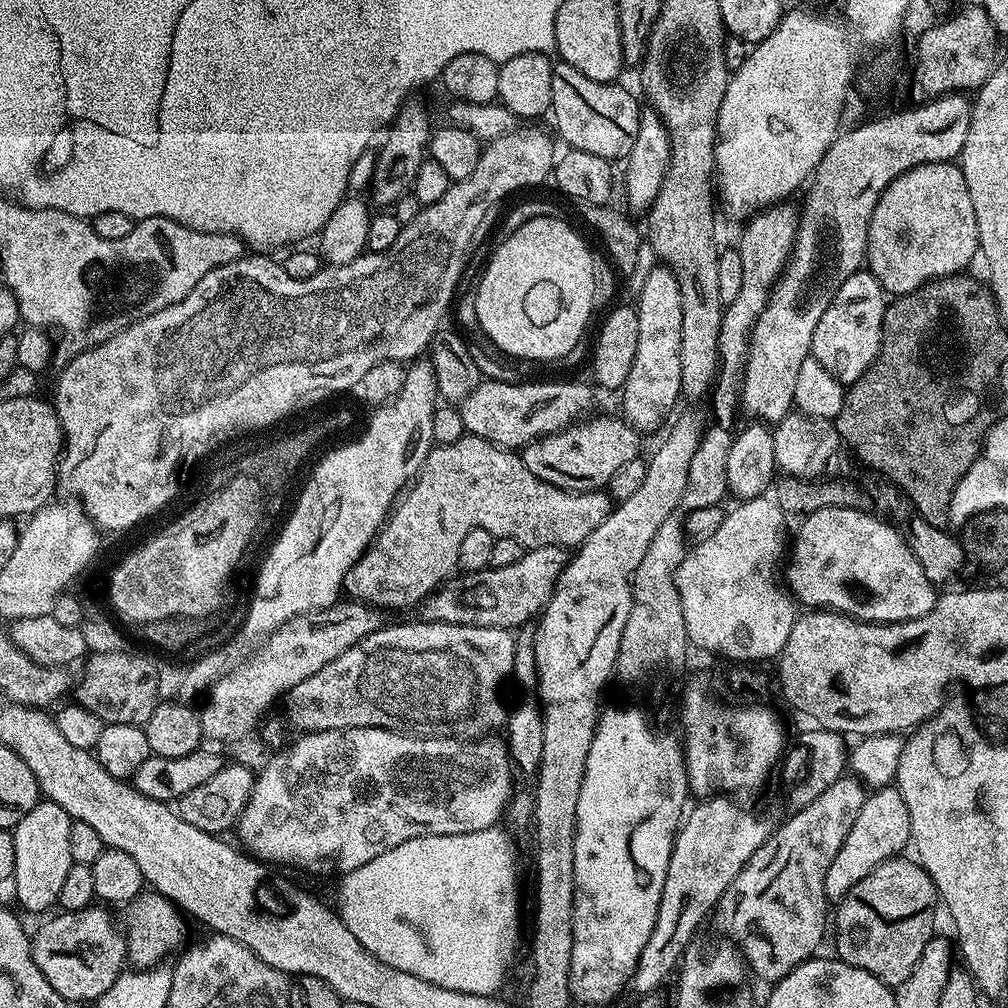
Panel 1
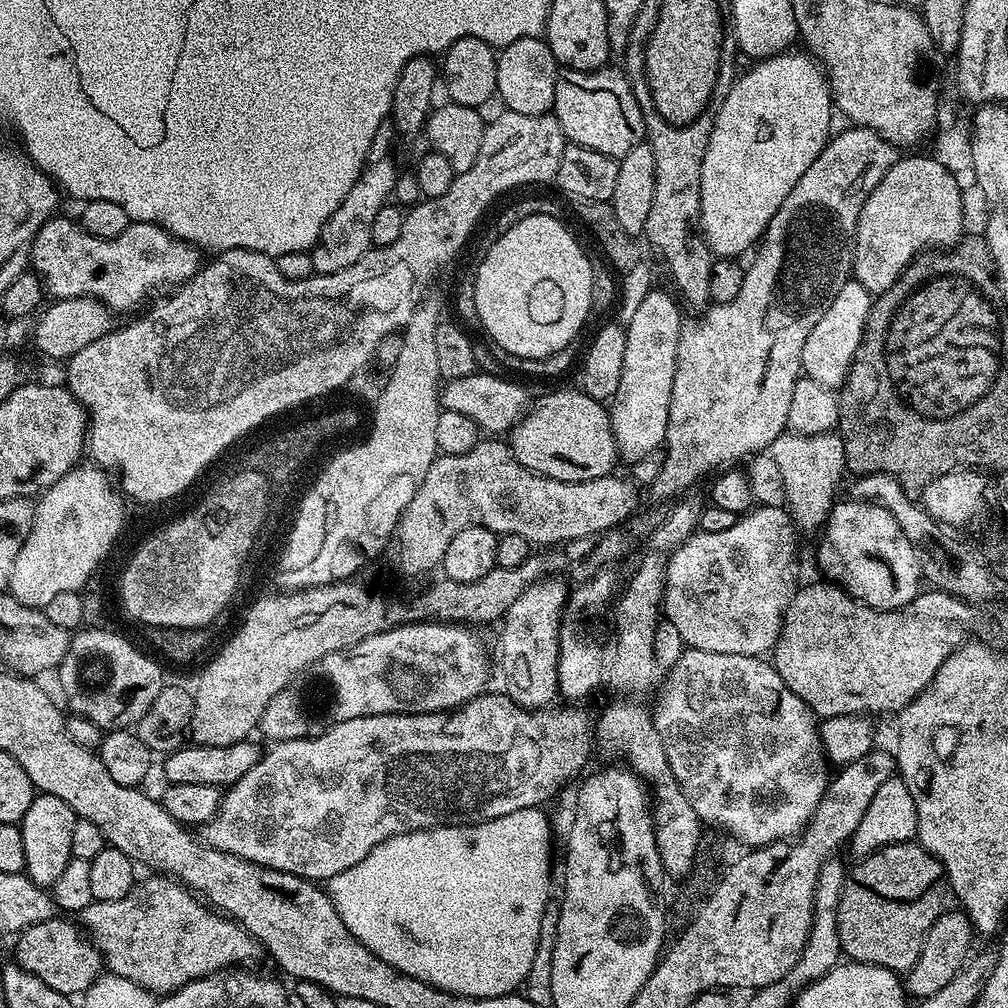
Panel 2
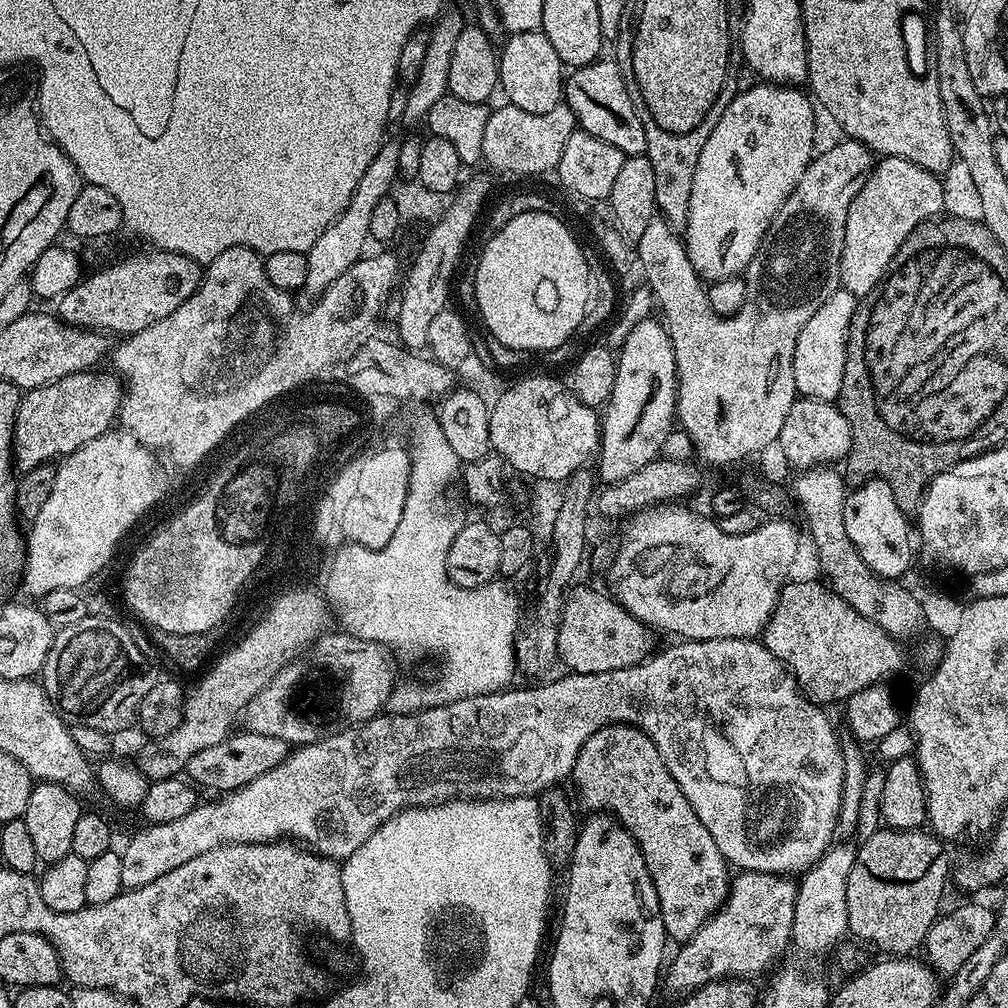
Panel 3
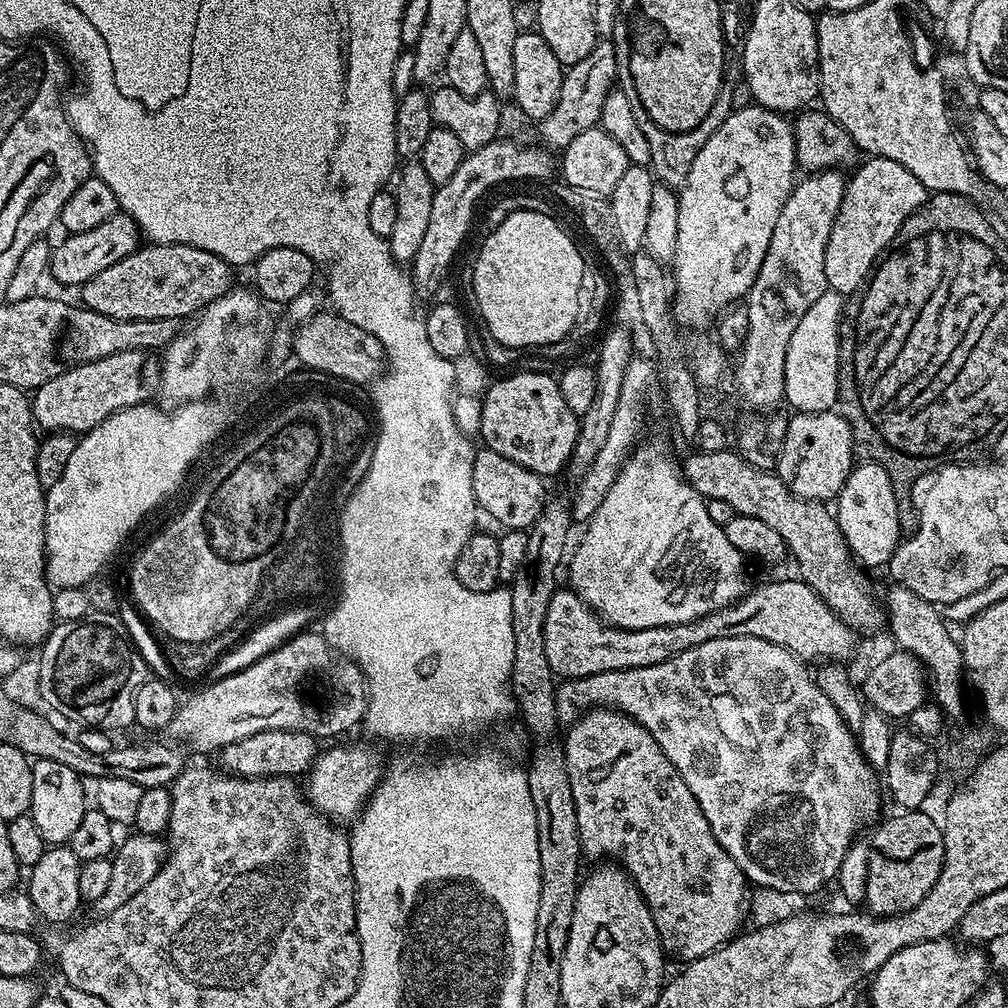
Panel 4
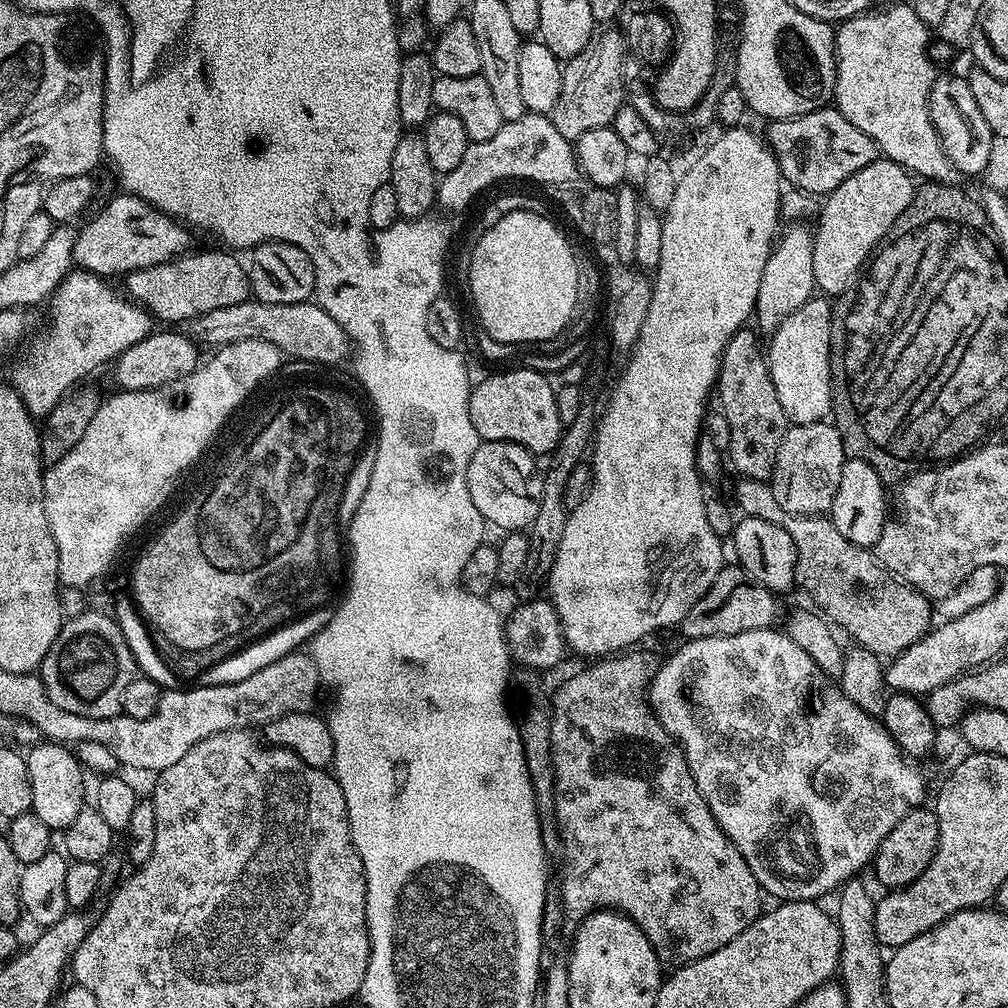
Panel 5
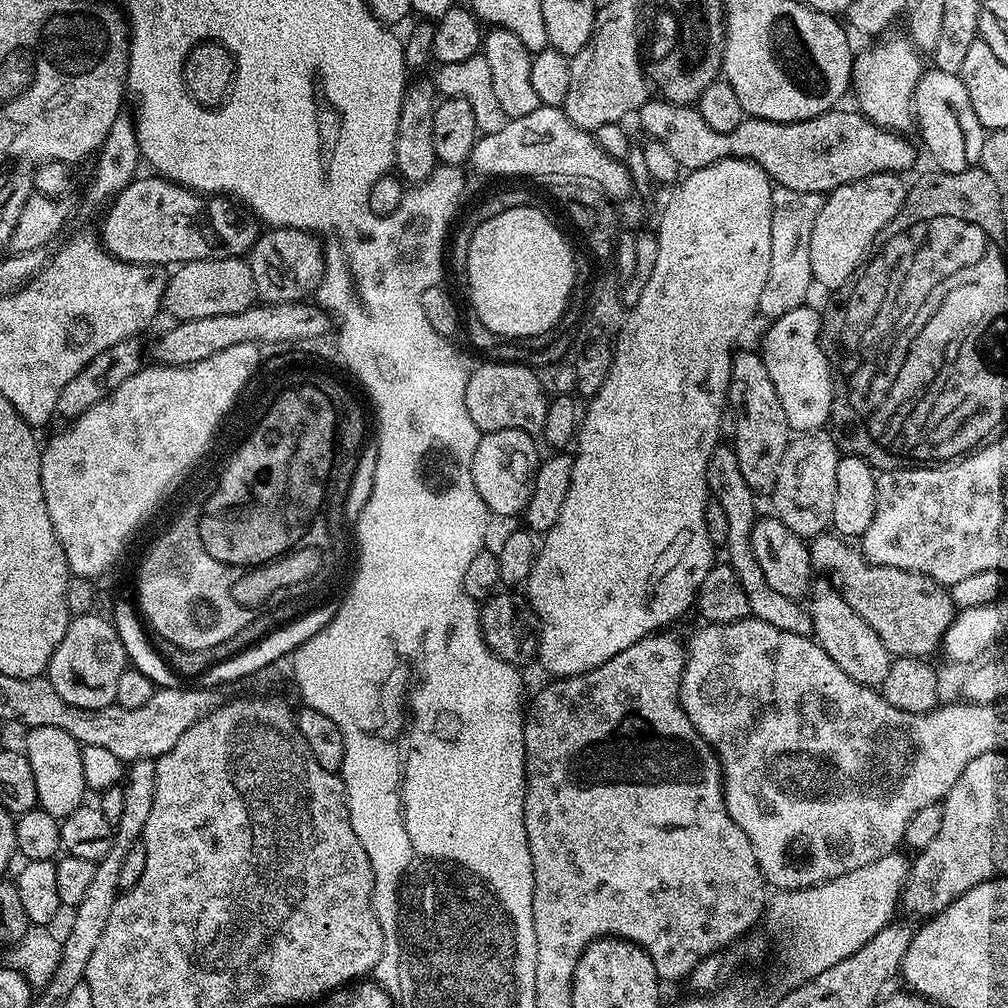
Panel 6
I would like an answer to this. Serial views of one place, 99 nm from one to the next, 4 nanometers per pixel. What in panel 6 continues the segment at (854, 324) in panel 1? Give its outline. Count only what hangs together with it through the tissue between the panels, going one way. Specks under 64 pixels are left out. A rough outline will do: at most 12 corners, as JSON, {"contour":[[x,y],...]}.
{"contour":[[822,316],[773,319],[762,347],[788,427],[832,418]]}

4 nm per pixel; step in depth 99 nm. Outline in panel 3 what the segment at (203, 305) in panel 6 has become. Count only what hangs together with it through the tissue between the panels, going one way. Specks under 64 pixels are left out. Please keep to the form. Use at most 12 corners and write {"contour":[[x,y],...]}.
{"contour":[[148,250],[85,275],[64,323],[120,336],[168,317],[202,266]]}

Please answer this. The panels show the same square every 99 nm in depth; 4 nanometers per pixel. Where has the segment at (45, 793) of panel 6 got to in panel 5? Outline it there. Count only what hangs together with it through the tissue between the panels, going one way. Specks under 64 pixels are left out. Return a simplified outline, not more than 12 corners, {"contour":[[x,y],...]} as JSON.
{"contour":[[71,747],[27,749],[32,810],[63,830],[86,807]]}

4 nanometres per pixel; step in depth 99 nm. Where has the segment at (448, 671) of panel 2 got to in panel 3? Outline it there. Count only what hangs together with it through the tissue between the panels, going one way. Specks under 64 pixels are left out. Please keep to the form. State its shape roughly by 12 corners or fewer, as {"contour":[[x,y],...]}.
{"contour":[[329,631],[244,708],[303,746],[385,711],[385,645]]}

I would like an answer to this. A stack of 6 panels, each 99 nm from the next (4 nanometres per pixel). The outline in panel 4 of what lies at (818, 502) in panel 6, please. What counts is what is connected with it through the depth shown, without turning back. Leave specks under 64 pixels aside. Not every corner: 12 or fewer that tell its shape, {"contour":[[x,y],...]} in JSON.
{"contour":[[839,411],[789,419],[778,475],[803,500],[835,501],[852,467]]}

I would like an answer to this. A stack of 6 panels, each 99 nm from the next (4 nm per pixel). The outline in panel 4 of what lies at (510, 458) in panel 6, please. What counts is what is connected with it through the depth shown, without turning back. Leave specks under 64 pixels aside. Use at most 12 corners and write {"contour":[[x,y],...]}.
{"contour":[[477,451],[477,505],[501,529],[531,529],[545,481],[502,454]]}

